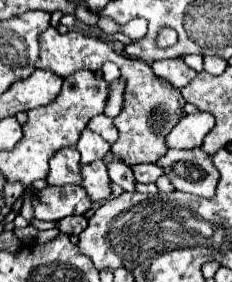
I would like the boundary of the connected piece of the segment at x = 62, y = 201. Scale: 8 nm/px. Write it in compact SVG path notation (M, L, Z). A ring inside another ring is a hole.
M45 186L31 196L35 218L43 222L59 222L71 214L85 214L91 206L85 190L81 186Z

